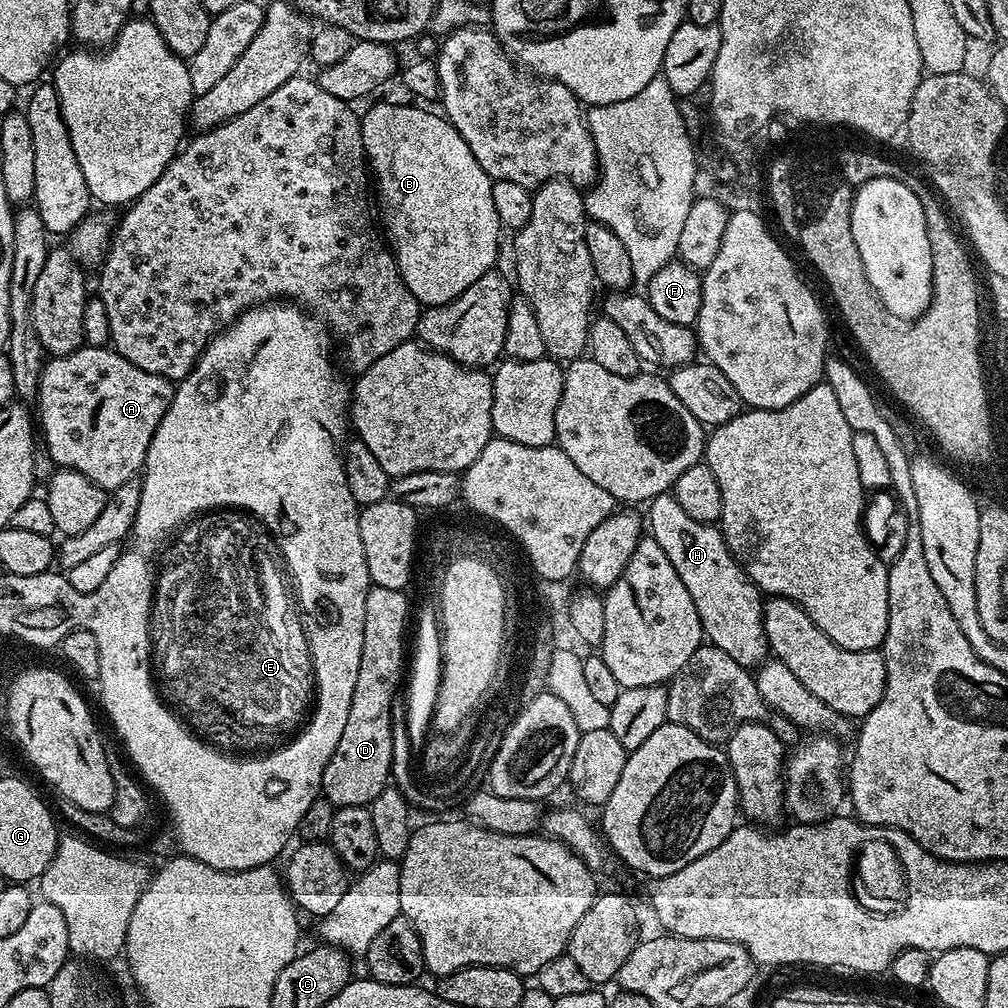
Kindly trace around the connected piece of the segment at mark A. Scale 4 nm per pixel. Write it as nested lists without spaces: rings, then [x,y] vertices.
[[[81,346],[78,350],[74,350],[65,356],[51,357],[51,359],[43,365],[41,370],[38,399],[40,424],[44,427],[45,437],[43,436],[43,439],[50,442],[50,460],[53,460],[53,465],[61,468],[73,468],[75,472],[86,474],[86,478],[90,478],[90,482],[94,482],[98,487],[105,490],[117,488],[118,486],[122,486],[126,482],[135,479],[137,474],[143,469],[144,459],[150,450],[150,442],[154,438],[154,430],[158,430],[158,422],[162,422],[162,418],[170,406],[173,391],[173,381],[168,380],[164,376],[147,372],[146,370],[140,370],[138,366],[134,366],[134,362],[130,362],[125,356],[118,354],[116,349],[111,346],[107,348]]]

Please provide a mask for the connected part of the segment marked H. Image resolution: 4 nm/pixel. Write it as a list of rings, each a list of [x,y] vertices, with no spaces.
[[[665,494],[656,496],[647,505],[648,520],[646,516],[646,528],[650,531],[651,539],[662,546],[666,558],[670,558],[674,570],[678,570],[678,578],[686,585],[686,590],[690,590],[690,598],[694,598],[694,610],[698,610],[698,618],[704,627],[704,635],[707,643],[718,646],[718,650],[726,650],[734,662],[738,662],[742,667],[749,670],[765,663],[769,659],[768,632],[764,629],[764,602],[760,587],[753,582],[744,572],[744,568],[733,558],[731,550],[726,546],[724,535],[720,533],[716,524],[703,524],[694,522],[682,506],[671,496]]]

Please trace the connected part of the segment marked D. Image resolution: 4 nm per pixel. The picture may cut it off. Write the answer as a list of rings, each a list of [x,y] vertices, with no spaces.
[[[386,586],[369,587],[366,594],[366,622],[358,683],[354,686],[354,698],[350,698],[350,714],[346,718],[342,738],[338,738],[338,746],[334,746],[330,762],[326,762],[320,783],[323,799],[329,800],[335,809],[372,804],[393,779],[391,706],[401,691],[402,677],[406,672],[404,639],[409,639],[410,628],[403,624],[403,620],[405,612],[410,609],[408,595],[407,591],[386,590]]]

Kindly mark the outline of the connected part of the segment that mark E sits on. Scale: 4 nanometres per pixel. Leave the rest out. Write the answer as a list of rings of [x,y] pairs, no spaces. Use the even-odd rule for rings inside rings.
[[[209,510],[189,520],[175,533],[174,539],[176,541],[169,546],[168,553],[165,554],[164,561],[158,564],[158,571],[154,576],[152,619],[150,621],[152,634],[150,664],[154,669],[155,679],[158,681],[158,691],[161,697],[175,709],[179,719],[201,740],[211,744],[217,750],[223,750],[228,754],[256,754],[261,750],[275,749],[278,744],[276,739],[279,736],[284,736],[287,732],[292,731],[295,733],[301,727],[314,700],[312,650],[308,647],[304,626],[294,607],[294,600],[290,595],[285,573],[278,563],[278,545],[265,525],[240,510]],[[228,572],[236,572],[236,584],[232,584],[232,588],[228,588]]]

